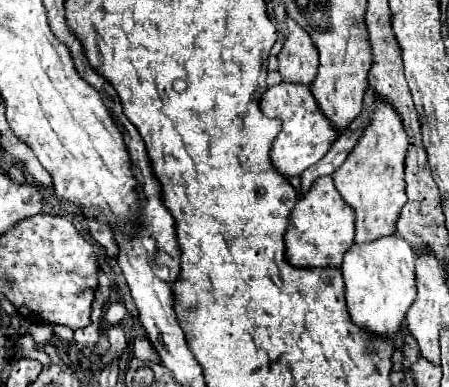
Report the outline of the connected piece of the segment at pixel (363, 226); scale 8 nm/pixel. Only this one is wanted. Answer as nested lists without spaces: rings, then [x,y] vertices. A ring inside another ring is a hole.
[[[377,96],[369,116],[369,126],[365,126],[343,166],[331,174],[339,194],[357,214],[355,242],[371,242],[397,232],[395,222],[399,218],[399,210],[407,202],[403,178],[407,146],[407,132],[403,130],[403,124],[399,124],[399,114],[395,114],[395,110]]]

